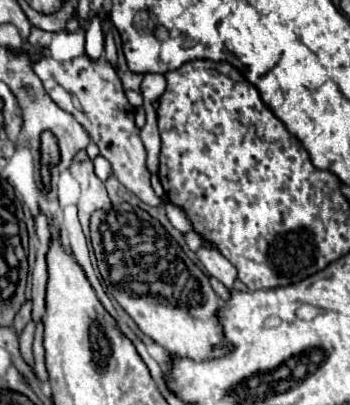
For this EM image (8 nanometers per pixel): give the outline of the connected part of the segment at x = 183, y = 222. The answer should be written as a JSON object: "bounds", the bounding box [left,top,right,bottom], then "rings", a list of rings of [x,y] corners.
{"bounds":[163,202,191,232],"rings":[[[165,202],[163,204],[165,206],[165,212],[167,212],[167,218],[169,218],[169,222],[179,230],[179,232],[189,232],[191,230],[191,224],[189,224],[189,218],[185,216],[185,212],[181,212],[181,208],[177,208],[175,204],[171,204],[171,202]]]}

